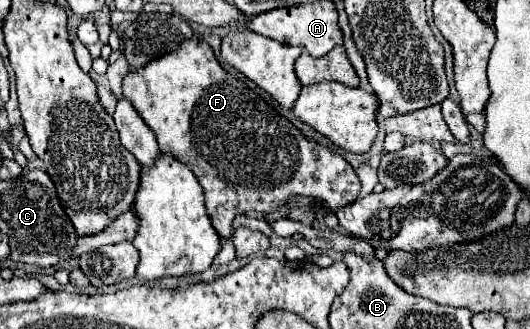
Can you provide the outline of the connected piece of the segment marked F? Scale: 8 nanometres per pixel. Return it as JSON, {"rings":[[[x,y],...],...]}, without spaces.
{"rings":[[[192,37],[182,43],[178,51],[162,55],[162,59],[154,59],[154,63],[146,63],[142,71],[128,71],[122,79],[122,95],[154,131],[160,151],[182,163],[188,163],[202,187],[206,211],[222,241],[232,237],[232,219],[238,213],[246,213],[250,209],[270,213],[294,195],[320,199],[328,209],[338,211],[340,207],[352,203],[360,191],[360,179],[344,161],[344,157],[308,141],[288,119],[276,111],[276,103],[266,91],[254,83],[248,85],[228,75],[216,61],[212,47],[200,37]]]}

